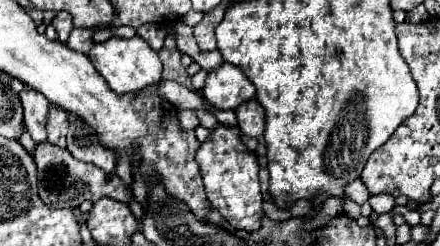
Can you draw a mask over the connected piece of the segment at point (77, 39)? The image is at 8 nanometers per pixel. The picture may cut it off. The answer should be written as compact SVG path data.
M76 28L74 32L70 32L66 46L68 46L70 50L74 50L74 52L80 52L80 54L88 54L88 52L90 52L90 48L94 46L94 40L92 40L94 32L92 32L92 30L94 30L94 28L90 28L90 30L84 30L84 28Z

